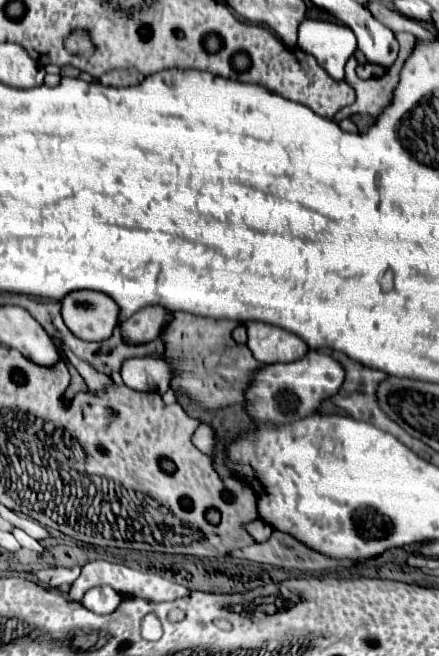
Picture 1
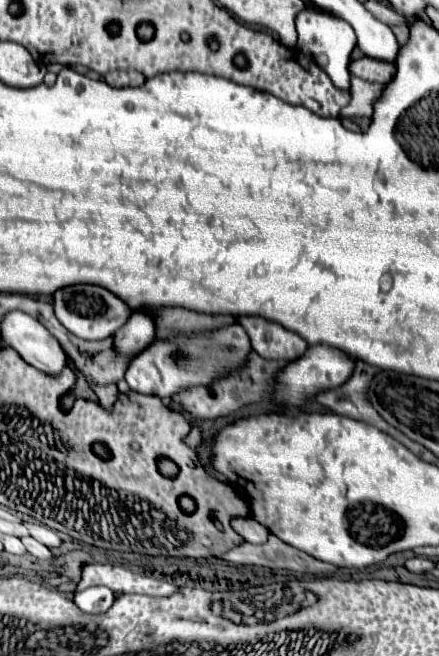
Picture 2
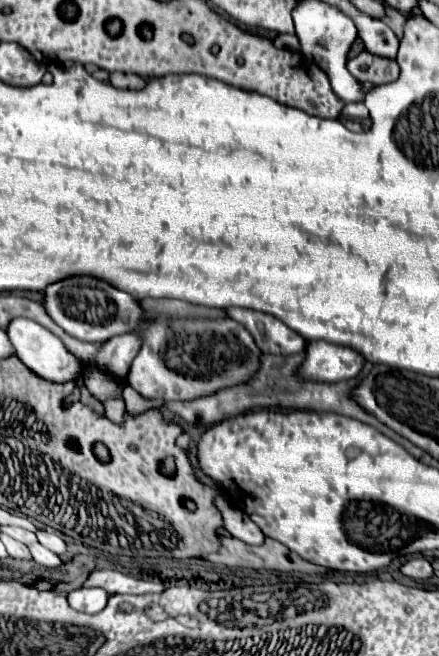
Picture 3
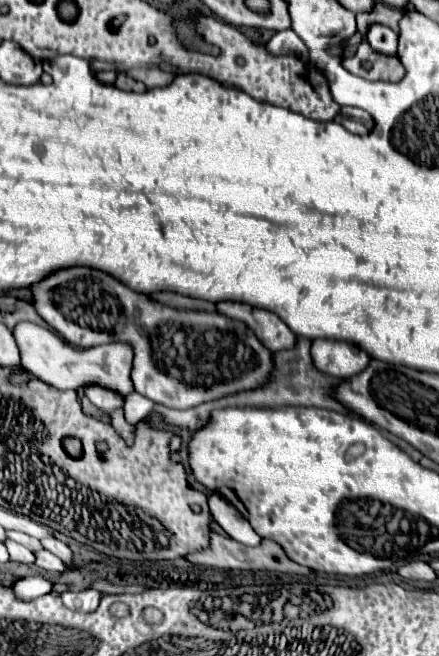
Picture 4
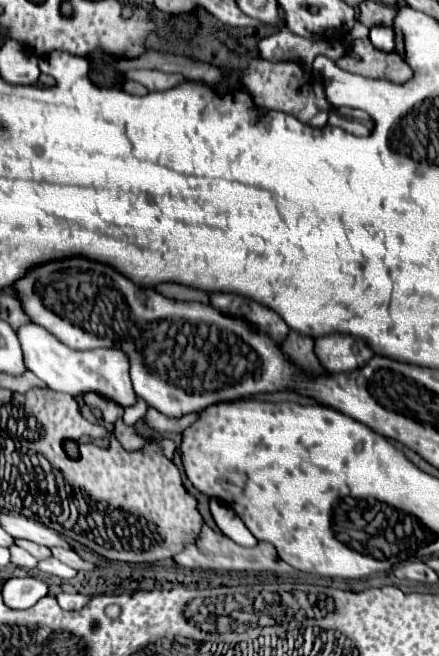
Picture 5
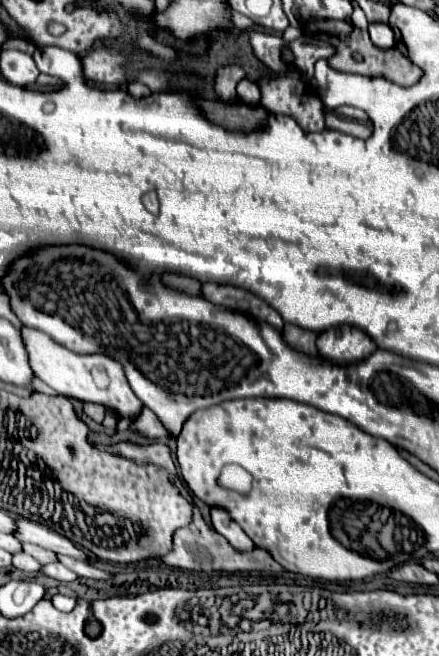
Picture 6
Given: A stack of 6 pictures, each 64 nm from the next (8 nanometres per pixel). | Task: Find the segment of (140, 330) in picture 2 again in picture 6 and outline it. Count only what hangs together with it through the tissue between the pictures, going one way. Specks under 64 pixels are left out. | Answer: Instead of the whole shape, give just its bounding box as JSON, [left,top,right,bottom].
[20,326,142,418]

